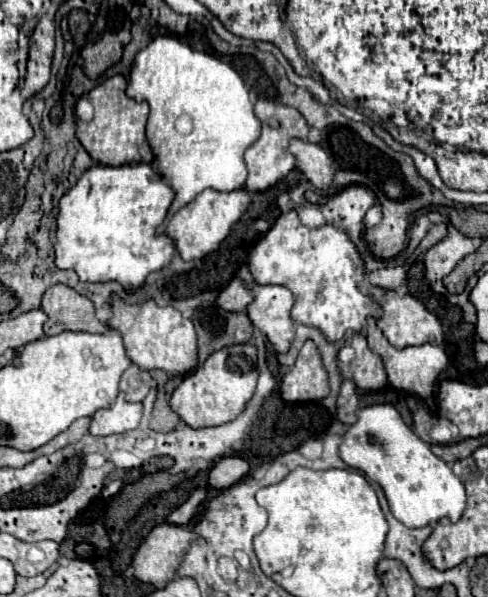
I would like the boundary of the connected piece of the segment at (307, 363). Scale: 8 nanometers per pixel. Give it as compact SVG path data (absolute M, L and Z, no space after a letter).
M305 341L295 367L281 379L281 397L285 401L319 401L329 395L329 375L323 367L317 345Z

